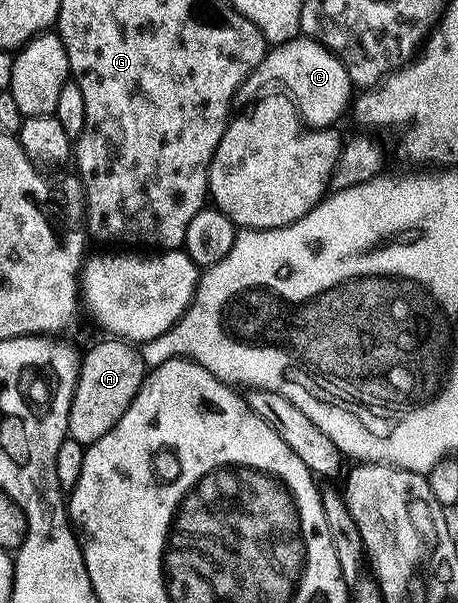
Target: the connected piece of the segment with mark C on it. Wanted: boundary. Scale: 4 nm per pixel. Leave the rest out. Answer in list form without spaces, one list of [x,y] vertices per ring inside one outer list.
[[[299,36],[271,45],[262,63],[250,74],[254,77],[254,82],[262,82],[262,78],[278,78],[282,86],[290,86],[290,90],[294,90],[293,109],[298,109],[299,116],[310,128],[333,127],[334,121],[345,110],[347,113],[352,102],[352,83],[344,64],[338,55],[333,54],[316,38]]]

